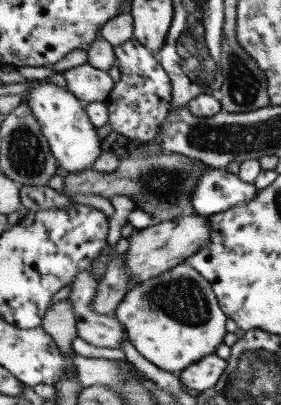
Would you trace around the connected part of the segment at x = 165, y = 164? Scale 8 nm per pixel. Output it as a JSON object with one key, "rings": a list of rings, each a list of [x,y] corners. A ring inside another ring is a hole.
{"rings":[[[163,152],[148,159],[136,155],[122,160],[112,173],[98,173],[92,169],[78,173],[64,173],[61,190],[70,194],[101,195],[107,200],[110,197],[123,195],[135,203],[135,207],[151,217],[151,226],[163,221],[174,221],[191,211],[191,193],[203,168],[204,164],[200,161],[189,159],[179,153]]]}

